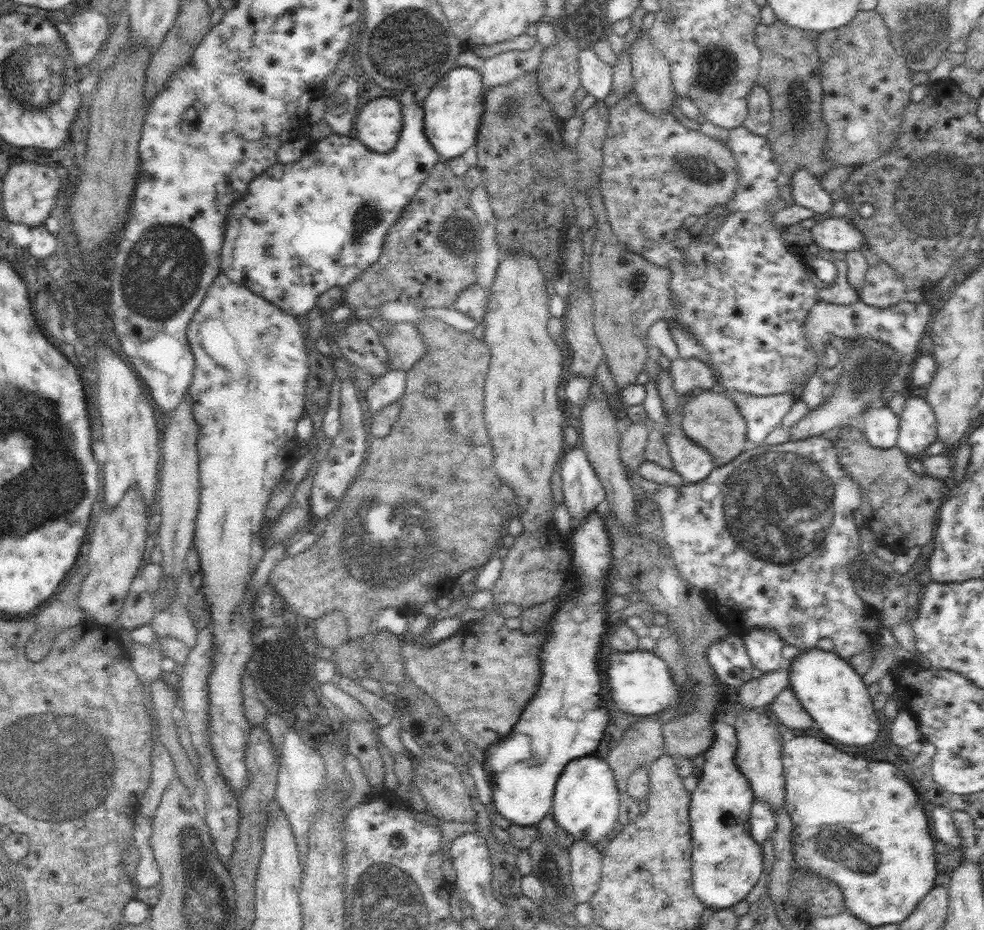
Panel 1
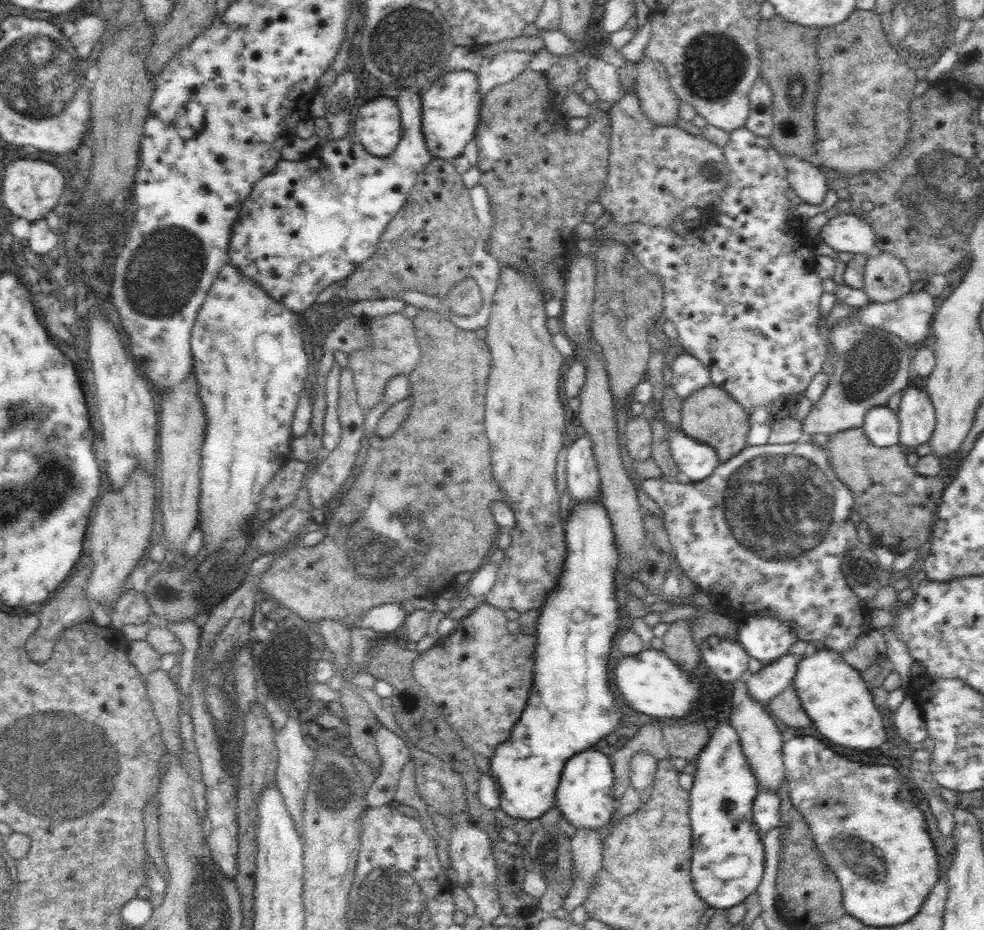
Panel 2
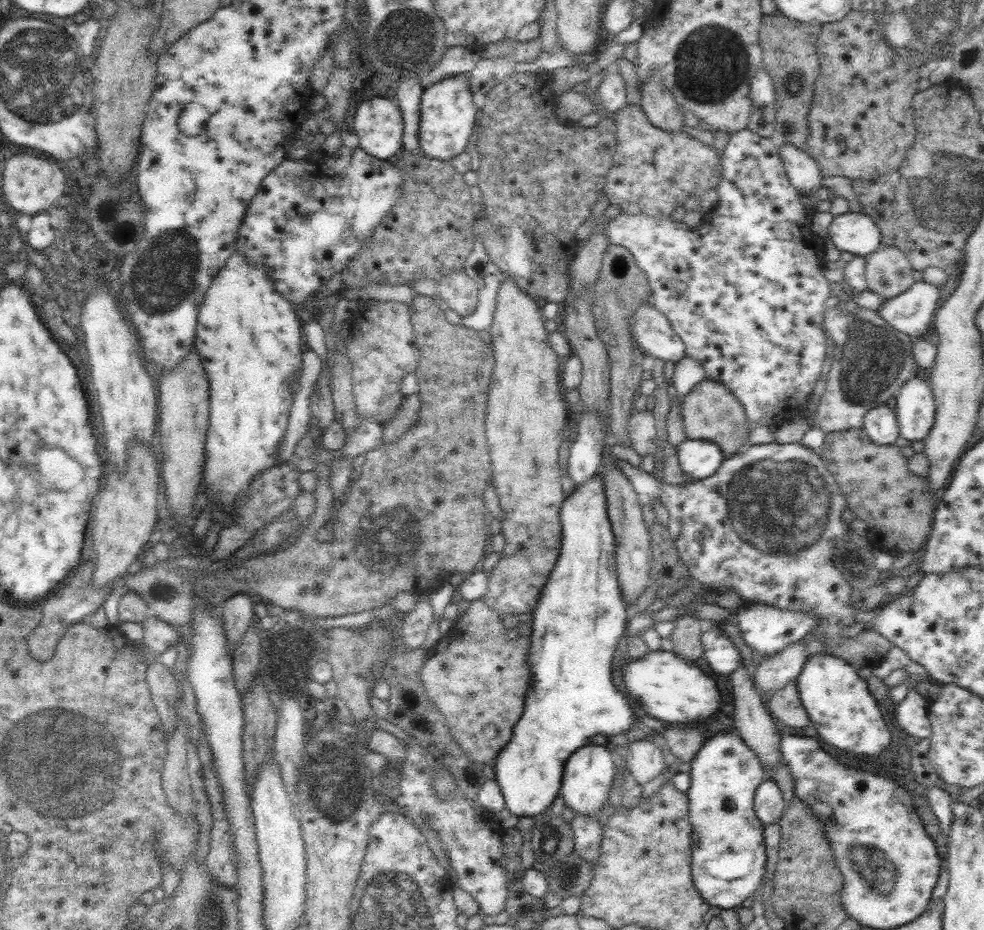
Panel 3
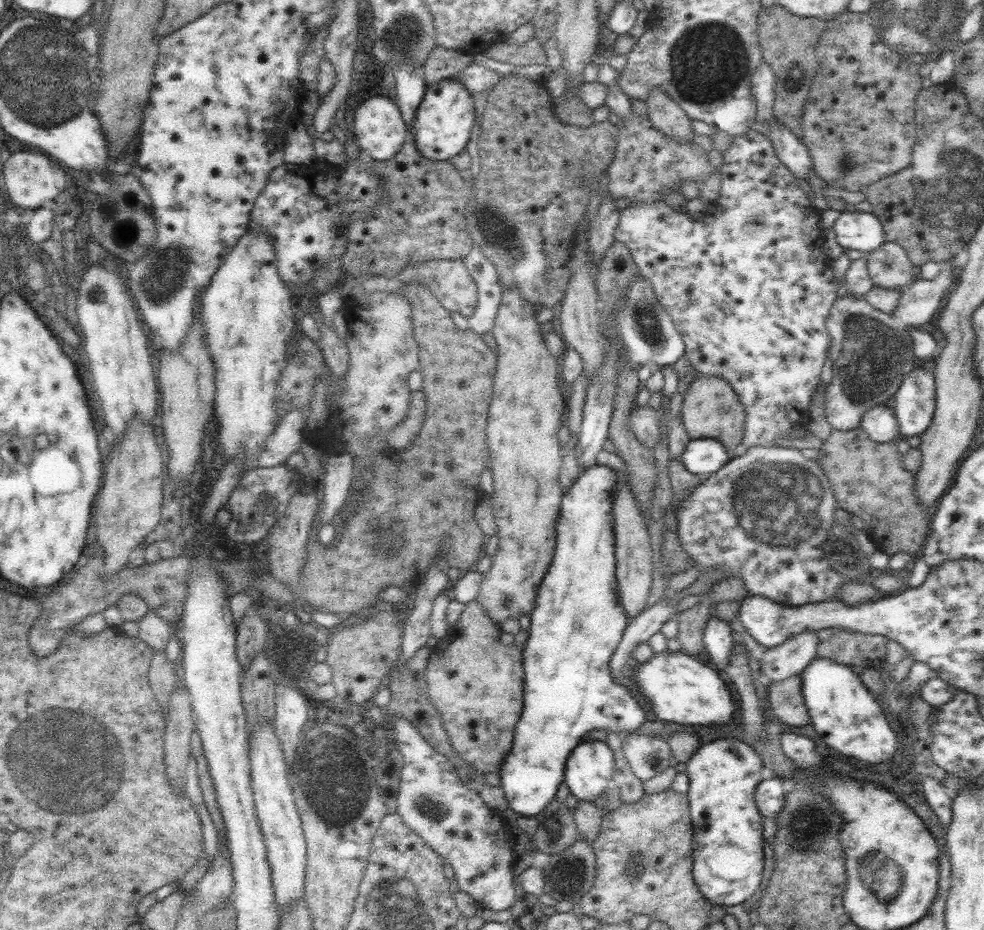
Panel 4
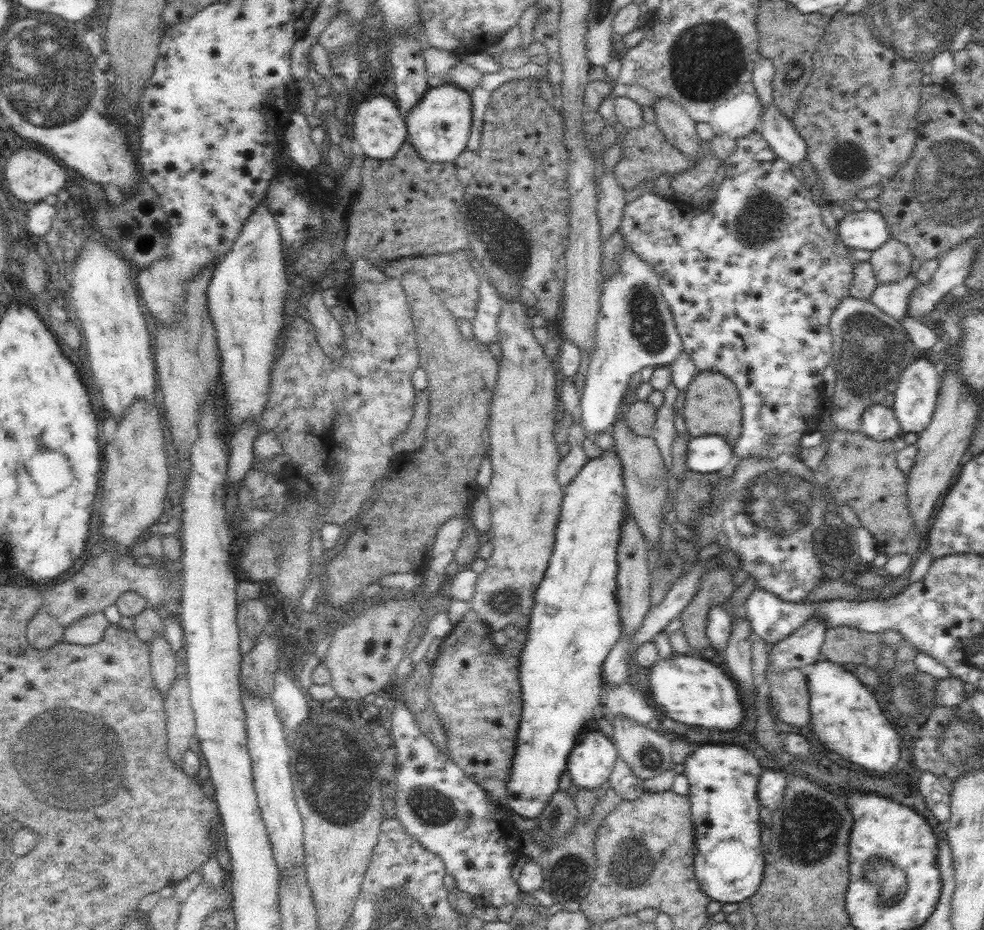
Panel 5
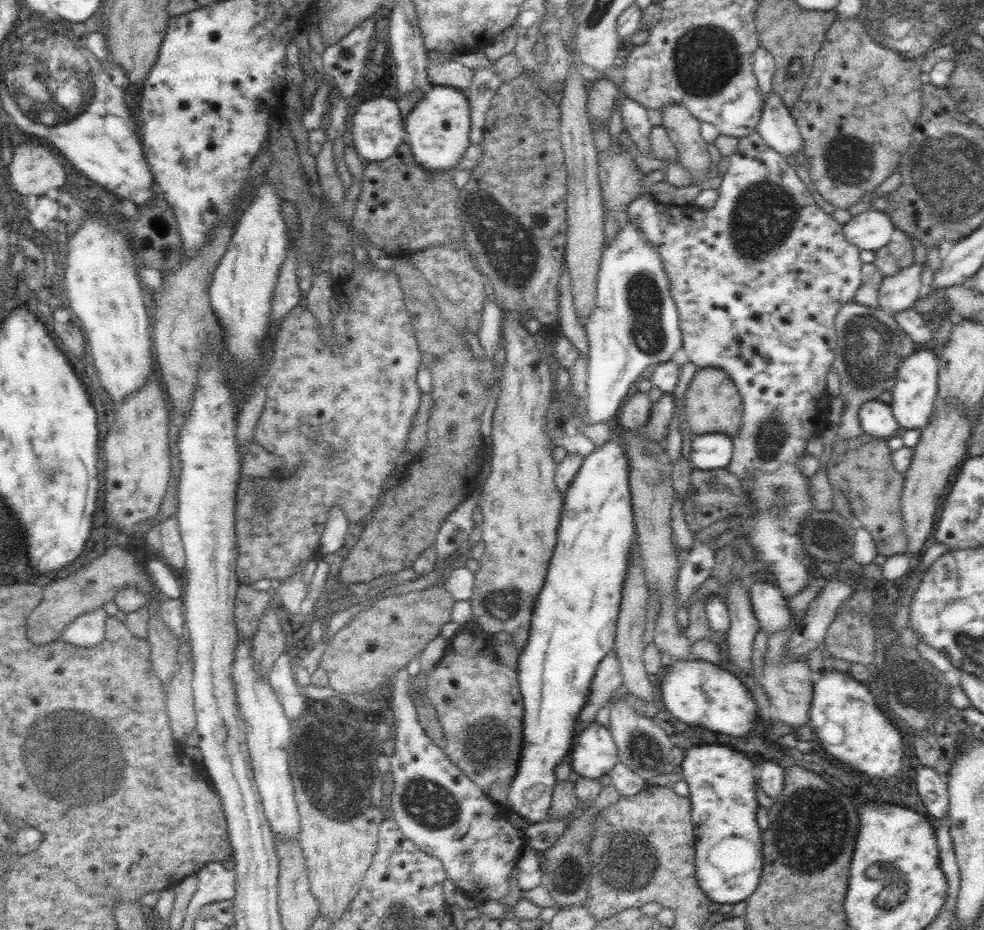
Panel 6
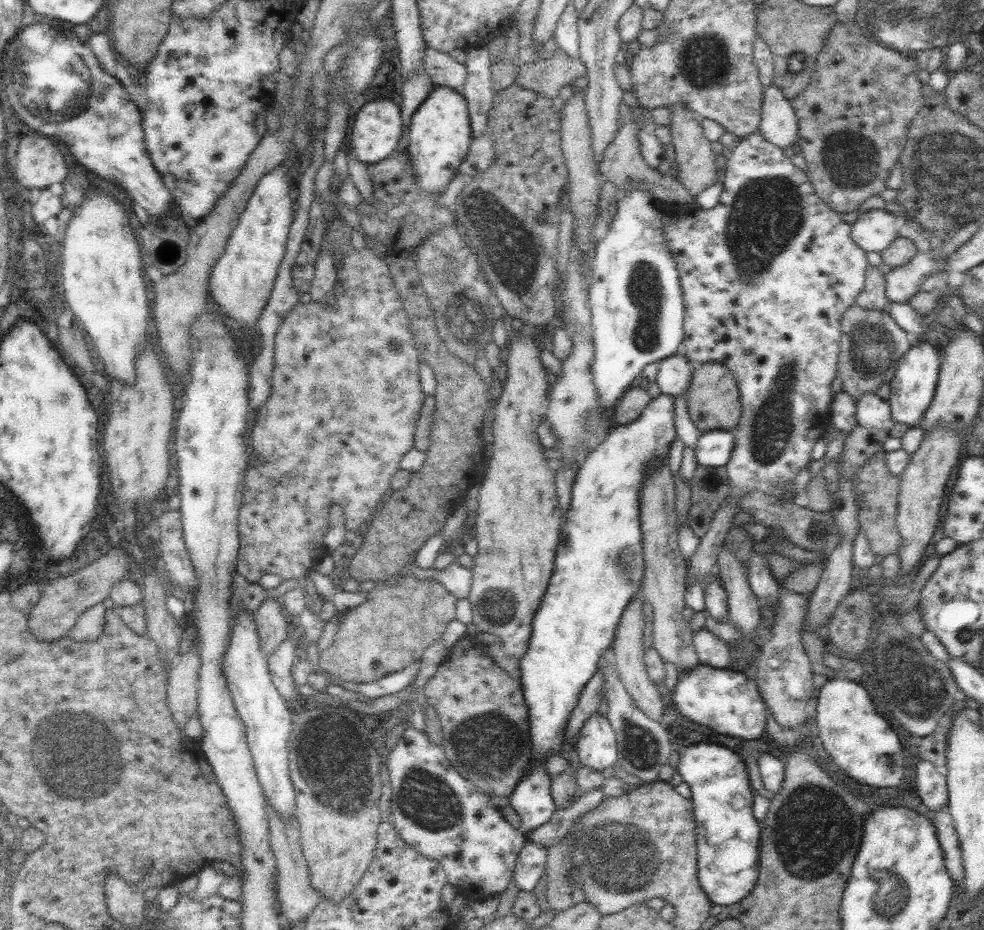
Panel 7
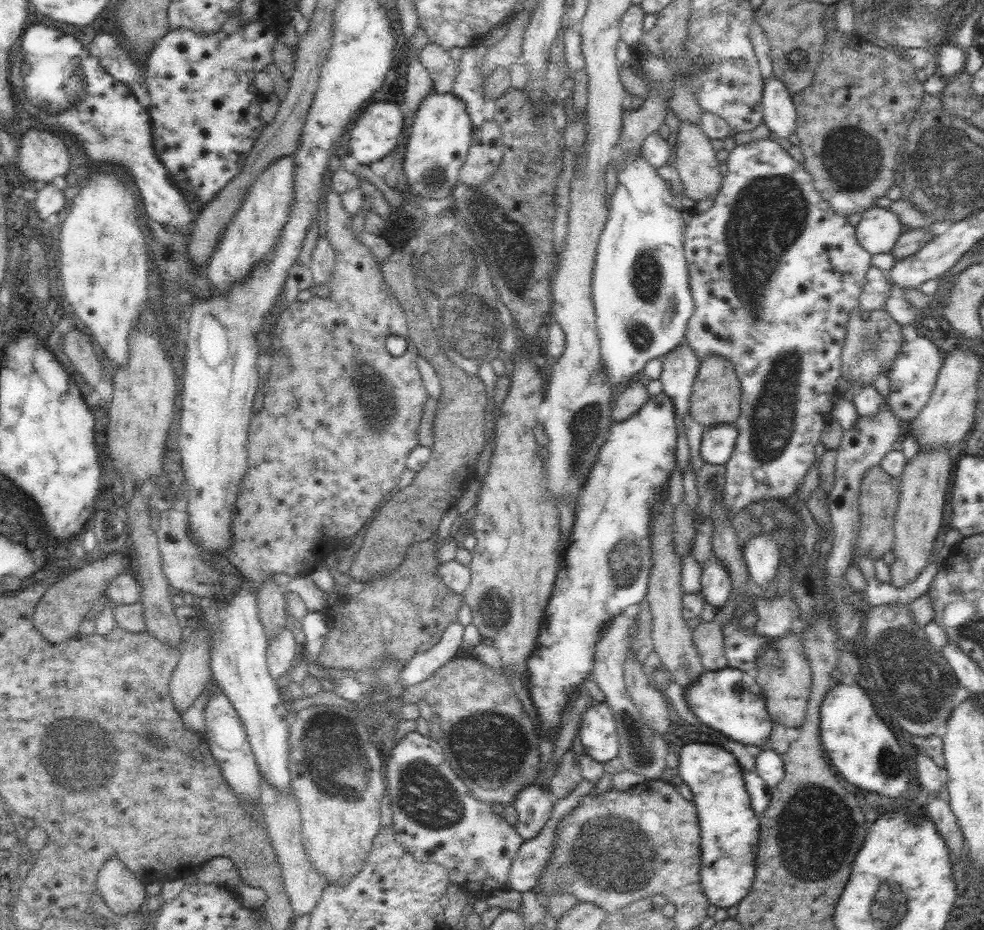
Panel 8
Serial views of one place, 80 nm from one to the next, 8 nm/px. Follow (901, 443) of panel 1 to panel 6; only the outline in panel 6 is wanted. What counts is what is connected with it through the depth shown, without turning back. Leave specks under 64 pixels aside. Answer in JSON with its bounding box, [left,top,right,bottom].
[890,345,939,429]

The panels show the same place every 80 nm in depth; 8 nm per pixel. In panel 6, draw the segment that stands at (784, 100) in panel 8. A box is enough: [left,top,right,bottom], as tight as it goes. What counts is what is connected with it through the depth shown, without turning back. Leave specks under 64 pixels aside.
[757,90,804,157]

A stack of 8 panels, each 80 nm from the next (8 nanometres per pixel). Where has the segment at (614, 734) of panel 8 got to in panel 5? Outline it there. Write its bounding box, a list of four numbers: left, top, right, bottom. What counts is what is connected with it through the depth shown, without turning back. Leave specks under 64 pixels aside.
[568,730,618,790]

